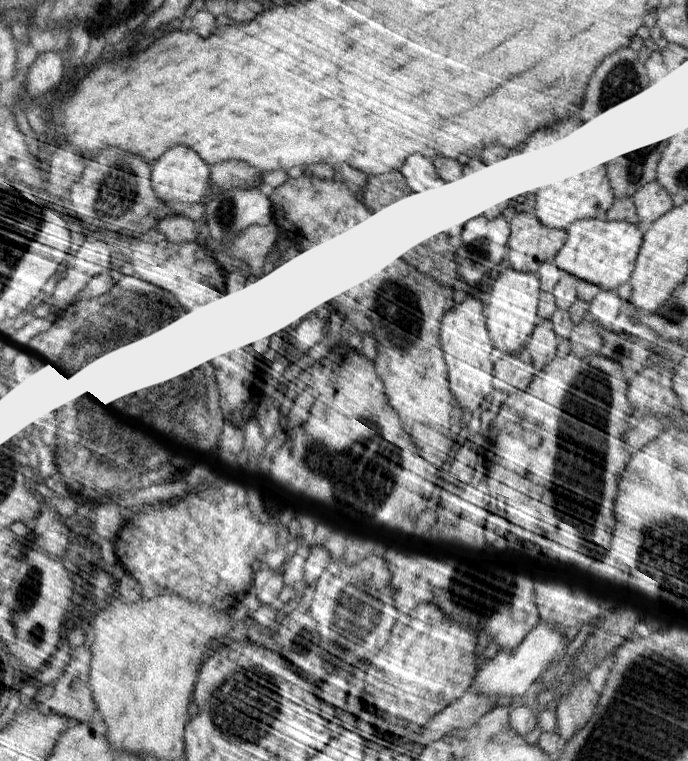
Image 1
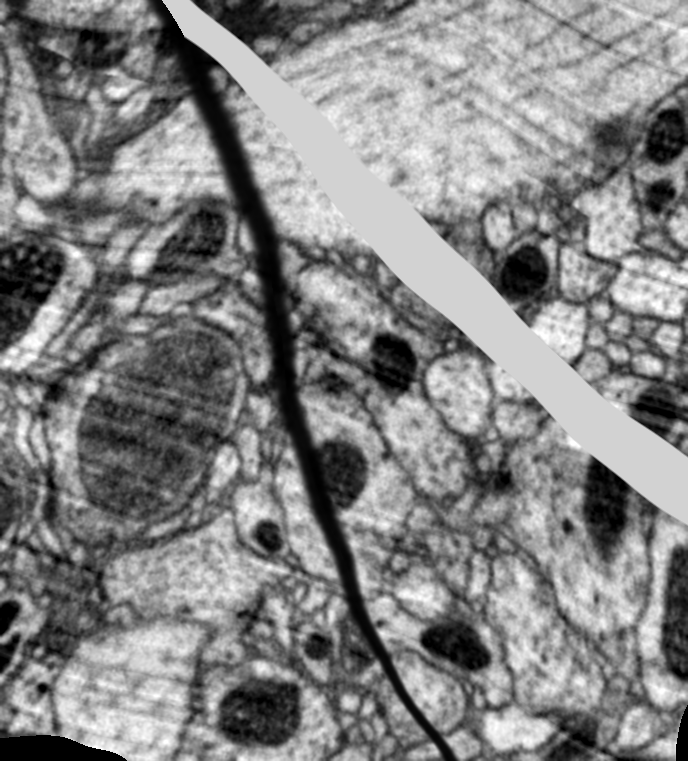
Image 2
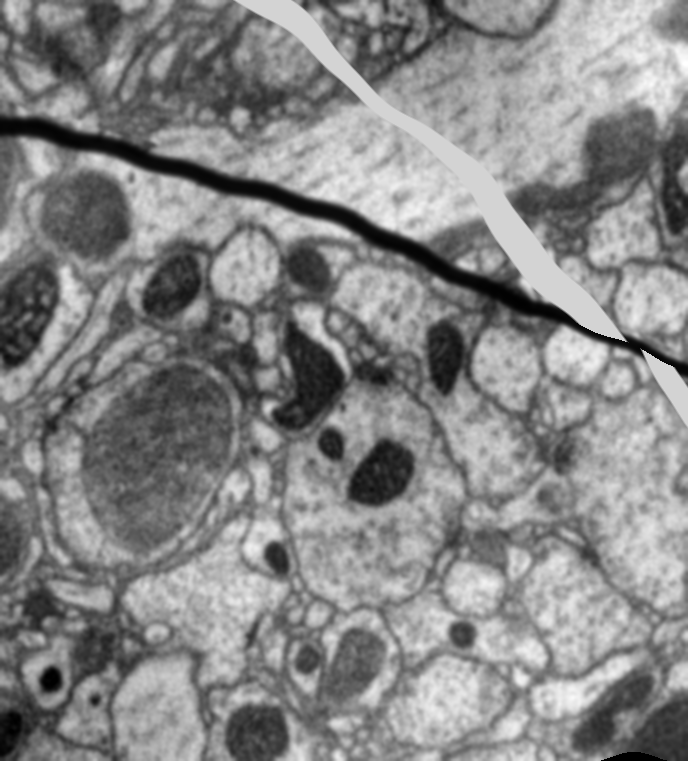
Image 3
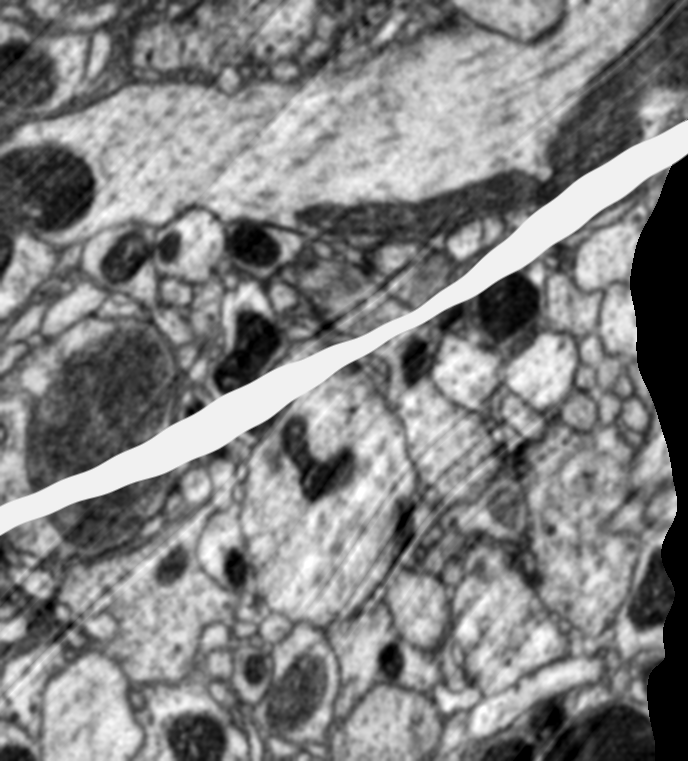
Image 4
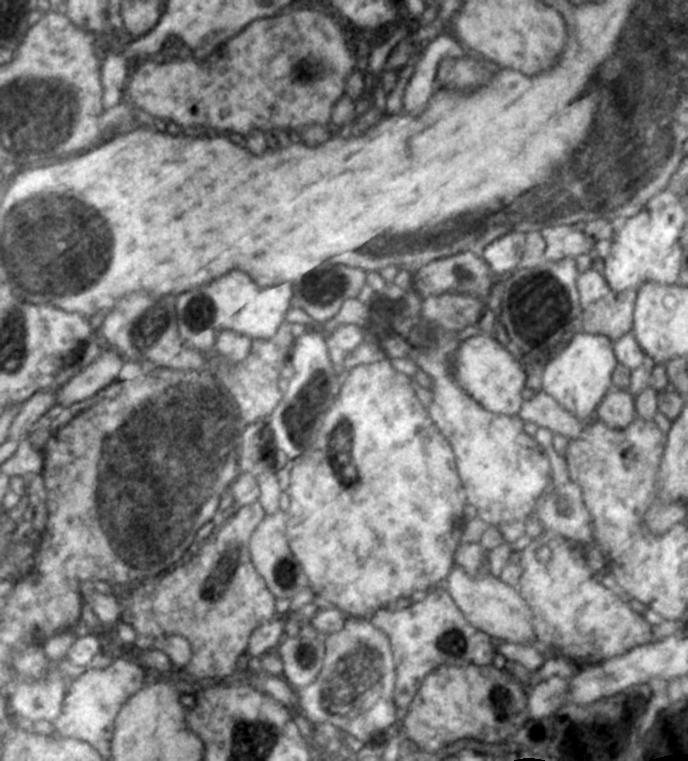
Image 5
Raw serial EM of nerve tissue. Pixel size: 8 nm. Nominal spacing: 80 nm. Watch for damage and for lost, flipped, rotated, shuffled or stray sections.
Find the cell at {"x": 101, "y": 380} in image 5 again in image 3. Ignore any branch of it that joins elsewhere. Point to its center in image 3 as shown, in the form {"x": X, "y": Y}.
{"x": 129, "y": 342}

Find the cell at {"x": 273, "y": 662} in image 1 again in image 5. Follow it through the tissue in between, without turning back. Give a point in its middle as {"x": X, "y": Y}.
{"x": 255, "y": 760}

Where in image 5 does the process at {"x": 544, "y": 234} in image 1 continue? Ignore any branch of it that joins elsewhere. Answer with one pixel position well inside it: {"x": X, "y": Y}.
{"x": 608, "y": 314}

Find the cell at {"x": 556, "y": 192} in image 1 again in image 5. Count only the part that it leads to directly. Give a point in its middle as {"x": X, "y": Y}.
{"x": 648, "y": 250}

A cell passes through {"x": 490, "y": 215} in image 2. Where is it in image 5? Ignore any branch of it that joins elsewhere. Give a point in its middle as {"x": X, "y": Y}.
{"x": 503, "y": 255}

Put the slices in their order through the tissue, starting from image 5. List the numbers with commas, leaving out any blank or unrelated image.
5, 4, 3, 2, 1

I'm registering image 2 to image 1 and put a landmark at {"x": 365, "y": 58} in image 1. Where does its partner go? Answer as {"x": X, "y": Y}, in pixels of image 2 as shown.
{"x": 452, "y": 61}

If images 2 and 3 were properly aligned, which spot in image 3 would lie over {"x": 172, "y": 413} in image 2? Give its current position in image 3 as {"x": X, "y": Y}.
{"x": 172, "y": 434}

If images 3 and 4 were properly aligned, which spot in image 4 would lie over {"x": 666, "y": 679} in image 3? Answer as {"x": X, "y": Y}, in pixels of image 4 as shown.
{"x": 575, "y": 693}

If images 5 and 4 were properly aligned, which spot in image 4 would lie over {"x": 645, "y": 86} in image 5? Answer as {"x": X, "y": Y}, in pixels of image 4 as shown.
{"x": 623, "y": 92}

